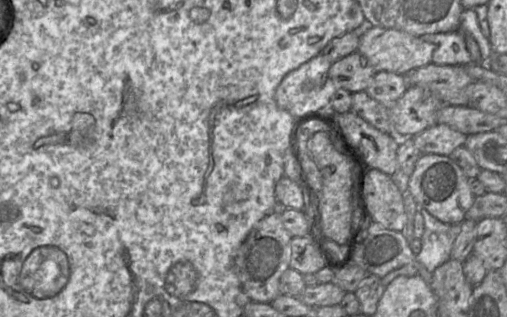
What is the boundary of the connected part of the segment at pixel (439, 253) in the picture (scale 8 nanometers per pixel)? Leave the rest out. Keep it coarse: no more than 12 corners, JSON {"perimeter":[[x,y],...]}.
{"perimeter":[[424,218],[416,260],[388,274],[422,264],[429,272],[450,259],[461,224]]}

